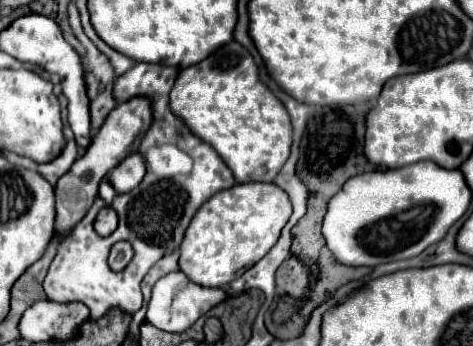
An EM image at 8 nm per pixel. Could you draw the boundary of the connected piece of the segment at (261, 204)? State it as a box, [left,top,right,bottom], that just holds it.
[180,184,292,288]

